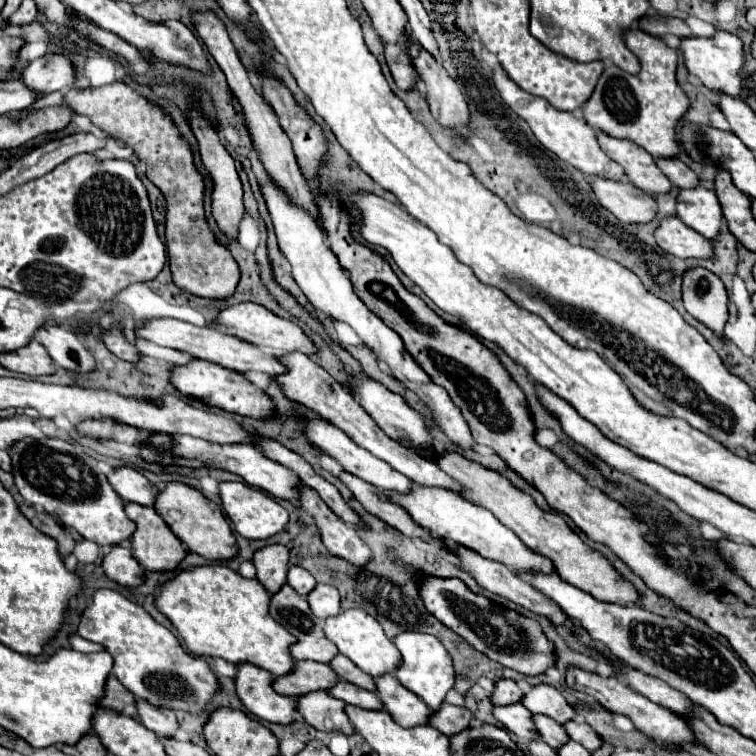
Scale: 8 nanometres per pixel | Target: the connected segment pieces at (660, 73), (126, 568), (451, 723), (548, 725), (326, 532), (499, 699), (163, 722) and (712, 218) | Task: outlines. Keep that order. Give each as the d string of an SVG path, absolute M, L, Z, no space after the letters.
M639 29L627 31L625 43L641 61L639 75L629 75L617 67L605 69L591 99L583 107L583 117L593 129L609 133L609 137L629 139L655 159L673 159L679 155L675 127L689 109L689 97L675 79L677 51Z
M115 545L109 549L109 553L103 559L103 569L111 581L123 587L137 587L145 579L143 567L137 563L133 553L123 545Z
M443 703L441 709L437 713L433 713L429 725L443 731L447 737L451 737L451 735L457 735L459 731L471 727L471 721L473 721L473 713L469 709Z
M535 715L533 721L535 721L537 729L539 729L539 739L543 739L553 749L559 749L559 745L563 745L563 743L569 741L567 731L563 729L563 725L559 725L557 721L551 721L551 717Z
M303 487L301 507L315 517L317 527L319 527L321 537L323 537L323 543L333 555L337 555L337 557L341 557L341 559L345 559L357 567L363 567L369 561L373 561L373 553L367 547L367 543L363 539L359 541L357 529L353 525L347 525L345 521L341 521L321 501L321 497L313 489Z
M499 679L495 685L497 687L493 693L493 705L513 705L513 703L519 703L521 697L525 695L511 679Z
M137 701L137 715L141 723L159 737L175 737L179 729L179 721L171 709L155 709L147 705L147 701Z
M705 187L681 189L677 199L677 215L679 219L707 237L709 241L717 241L723 223L723 211L715 191Z

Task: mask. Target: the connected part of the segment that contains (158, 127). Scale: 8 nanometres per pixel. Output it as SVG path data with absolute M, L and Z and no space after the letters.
M113 81L103 87L71 89L65 95L65 103L73 111L87 115L99 129L111 133L119 141L125 141L135 149L139 159L147 163L149 181L161 189L167 201L165 239L175 285L199 297L231 297L239 283L239 265L231 251L217 241L215 233L207 225L203 209L205 183L193 163L191 145L179 135L171 117L159 105L149 103L143 95L121 81Z

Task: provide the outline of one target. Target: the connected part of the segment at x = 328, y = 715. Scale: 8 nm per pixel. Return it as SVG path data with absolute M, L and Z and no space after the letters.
M315 691L303 695L299 701L299 713L303 719L319 731L339 731L345 735L353 735L355 729L345 713L345 703L331 697L327 691Z

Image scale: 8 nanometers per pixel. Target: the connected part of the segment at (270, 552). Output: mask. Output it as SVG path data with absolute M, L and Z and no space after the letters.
M269 545L255 551L253 563L257 567L257 579L269 593L277 593L287 583L289 553L285 545Z

